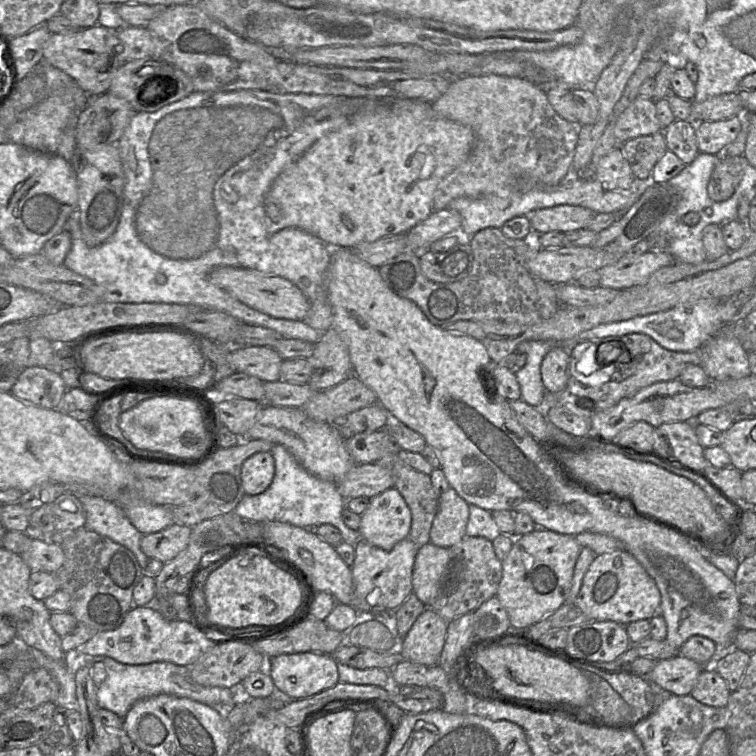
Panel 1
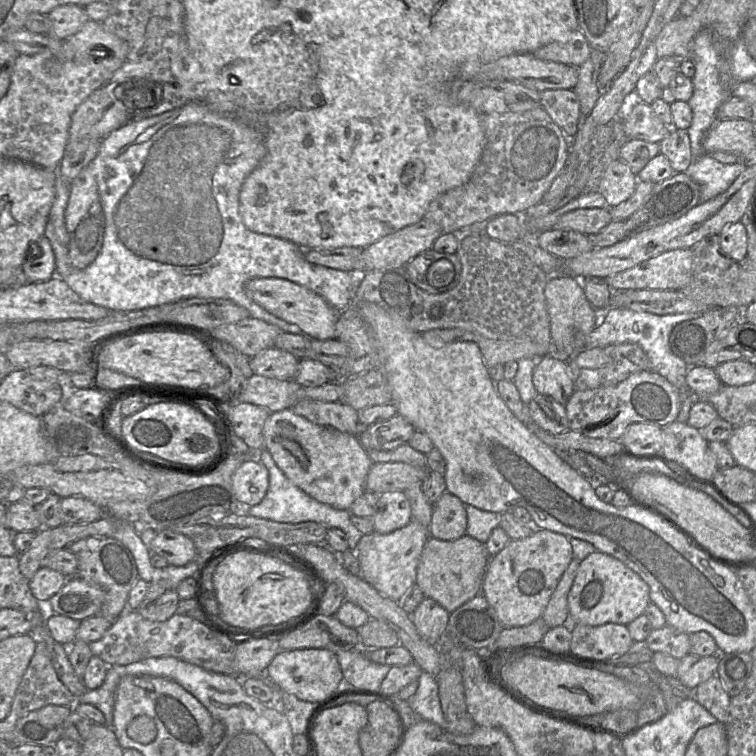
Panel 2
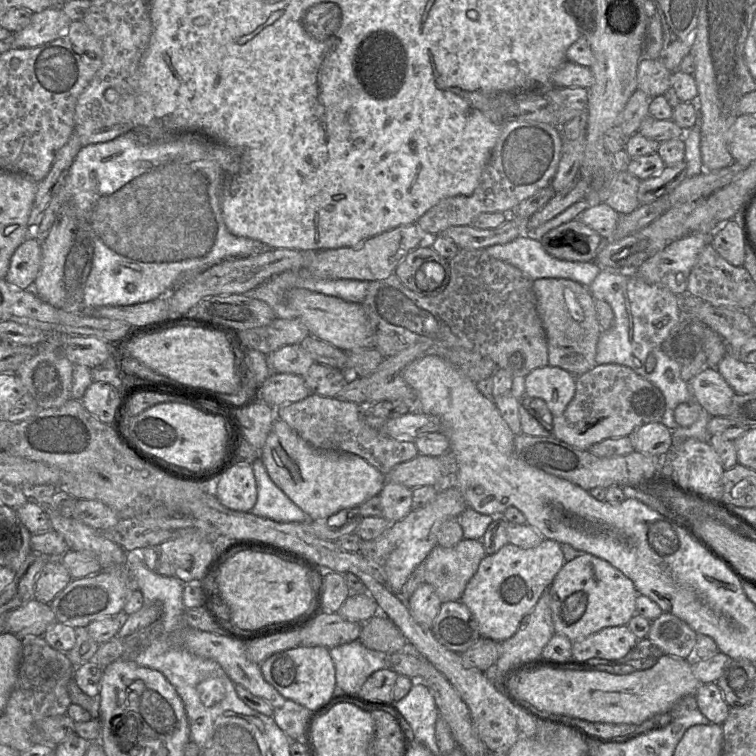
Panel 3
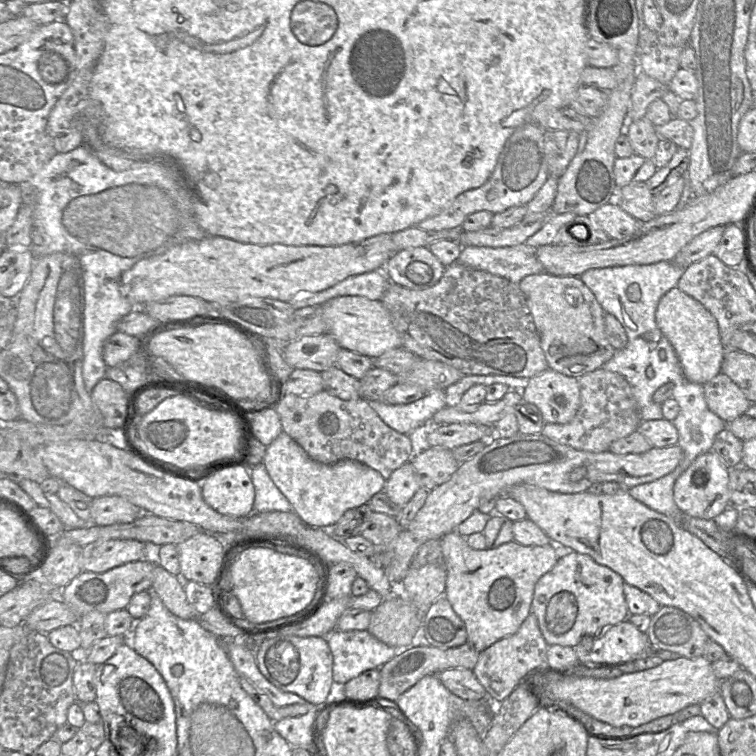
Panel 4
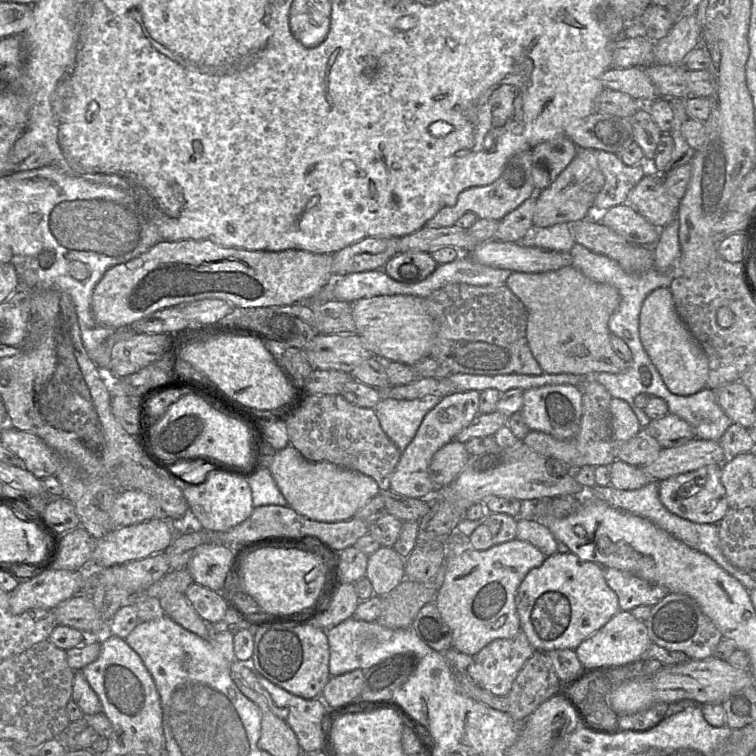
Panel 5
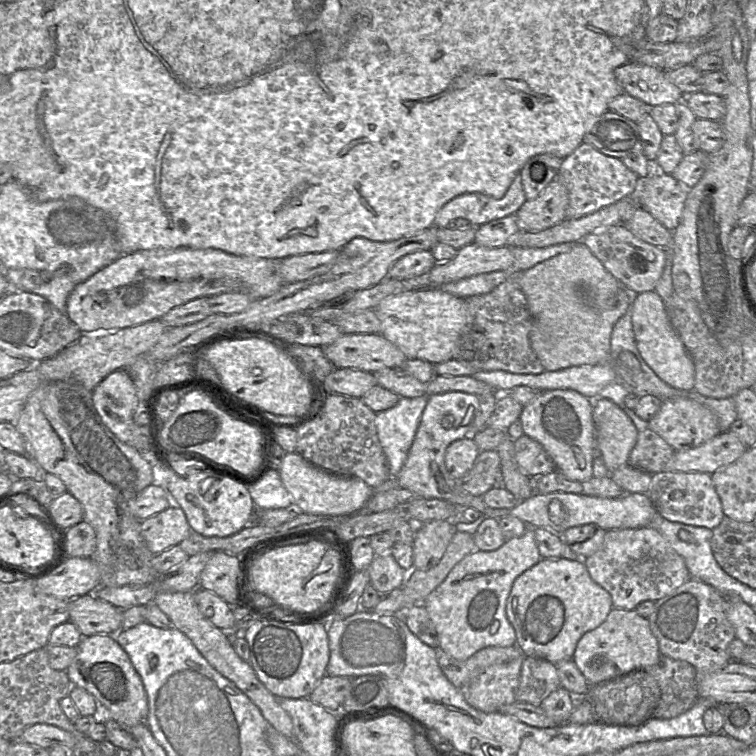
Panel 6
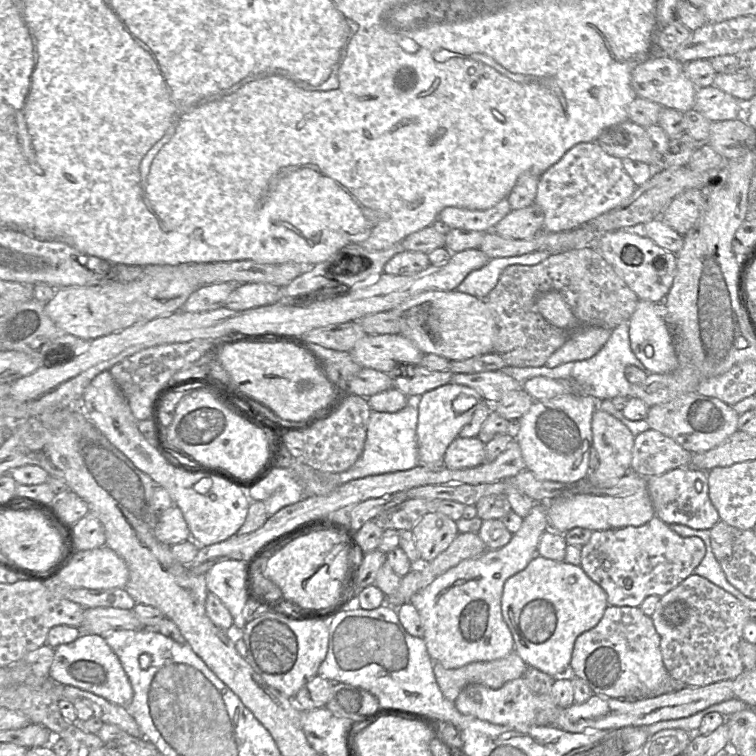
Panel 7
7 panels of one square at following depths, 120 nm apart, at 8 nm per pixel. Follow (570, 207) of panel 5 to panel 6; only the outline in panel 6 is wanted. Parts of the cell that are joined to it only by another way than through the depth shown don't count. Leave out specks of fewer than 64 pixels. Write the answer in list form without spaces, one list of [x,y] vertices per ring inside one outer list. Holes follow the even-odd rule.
[[[554,179],[532,200],[515,213],[519,231],[540,232],[567,218],[568,191],[559,179]]]

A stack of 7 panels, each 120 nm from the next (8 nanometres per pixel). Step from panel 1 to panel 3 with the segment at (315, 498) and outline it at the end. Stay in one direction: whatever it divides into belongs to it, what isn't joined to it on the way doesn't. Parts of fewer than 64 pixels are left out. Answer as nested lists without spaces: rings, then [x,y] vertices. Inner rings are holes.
[[[261,457],[252,463],[257,500],[251,513],[278,522],[307,522],[308,515],[271,479]]]

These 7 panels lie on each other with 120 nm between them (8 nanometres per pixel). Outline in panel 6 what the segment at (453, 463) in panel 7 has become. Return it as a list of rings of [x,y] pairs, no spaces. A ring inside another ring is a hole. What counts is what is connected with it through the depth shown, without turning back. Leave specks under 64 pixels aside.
[[[471,436],[452,442],[445,451],[445,466],[448,473],[460,480],[472,468],[480,450]]]

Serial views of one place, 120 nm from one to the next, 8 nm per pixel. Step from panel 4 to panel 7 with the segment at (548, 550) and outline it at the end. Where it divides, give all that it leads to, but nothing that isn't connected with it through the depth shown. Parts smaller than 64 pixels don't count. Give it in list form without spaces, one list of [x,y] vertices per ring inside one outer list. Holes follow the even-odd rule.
[[[537,502],[532,507],[530,513],[523,519],[520,529],[514,534],[512,534],[510,541],[506,545],[496,550],[486,550],[485,552],[483,552],[482,554],[476,557],[468,558],[459,562],[457,565],[449,568],[446,572],[437,576],[430,584],[421,588],[410,597],[409,603],[415,606],[415,608],[417,609],[420,615],[421,622],[424,628],[423,639],[426,643],[427,651],[434,662],[439,662],[445,668],[452,669],[452,668],[459,668],[471,662],[491,661],[491,660],[499,659],[508,655],[512,651],[514,651],[514,641],[513,641],[511,631],[509,630],[502,616],[501,597],[503,592],[503,586],[505,581],[509,577],[523,570],[529,564],[529,562],[535,557],[535,555],[538,554],[537,548],[540,542],[540,538],[547,529],[548,529],[548,521],[547,521],[546,502]]]

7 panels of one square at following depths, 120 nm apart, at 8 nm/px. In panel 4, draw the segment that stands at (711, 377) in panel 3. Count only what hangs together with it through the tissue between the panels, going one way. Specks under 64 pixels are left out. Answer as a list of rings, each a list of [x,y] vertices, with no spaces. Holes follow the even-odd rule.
[[[722,372],[706,382],[703,389],[709,409],[726,423],[745,414],[752,404],[743,391]]]

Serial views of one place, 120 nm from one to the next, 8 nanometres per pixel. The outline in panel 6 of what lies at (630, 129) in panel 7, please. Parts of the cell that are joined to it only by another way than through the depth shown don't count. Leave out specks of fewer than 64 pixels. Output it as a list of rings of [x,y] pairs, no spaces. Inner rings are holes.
[[[612,111],[605,112],[590,126],[582,143],[619,159],[633,152],[642,152],[637,123]]]

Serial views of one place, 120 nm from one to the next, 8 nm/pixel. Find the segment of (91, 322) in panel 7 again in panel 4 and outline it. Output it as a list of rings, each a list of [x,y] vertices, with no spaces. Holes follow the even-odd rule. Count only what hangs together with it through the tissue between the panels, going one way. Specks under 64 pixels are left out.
[[[391,234],[340,246],[259,246],[222,237],[205,237],[176,245],[163,254],[138,261],[120,277],[120,292],[135,308],[171,296],[198,297],[211,305],[226,305],[243,298],[271,298],[289,302],[299,292],[320,292],[354,275],[383,270],[394,252]]]

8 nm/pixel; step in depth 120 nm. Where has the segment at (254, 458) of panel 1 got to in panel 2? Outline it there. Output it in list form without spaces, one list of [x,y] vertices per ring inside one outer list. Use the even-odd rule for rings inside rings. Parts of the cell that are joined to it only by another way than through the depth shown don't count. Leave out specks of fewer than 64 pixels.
[[[247,459],[232,475],[233,494],[242,508],[258,504],[265,496],[268,486],[268,470],[259,460]]]

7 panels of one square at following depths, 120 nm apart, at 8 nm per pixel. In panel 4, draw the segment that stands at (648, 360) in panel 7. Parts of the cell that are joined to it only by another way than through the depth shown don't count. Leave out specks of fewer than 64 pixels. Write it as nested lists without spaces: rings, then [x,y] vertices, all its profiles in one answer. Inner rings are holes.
[[[674,287],[660,298],[655,321],[672,345],[688,381],[704,385],[721,372],[725,348],[721,342],[719,327],[713,315],[699,301]]]

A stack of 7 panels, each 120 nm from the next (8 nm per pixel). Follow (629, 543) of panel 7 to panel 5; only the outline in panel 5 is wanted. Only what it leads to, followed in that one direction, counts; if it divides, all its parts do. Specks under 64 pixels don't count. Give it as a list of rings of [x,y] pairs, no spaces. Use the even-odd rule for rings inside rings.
[[[604,568],[604,576],[607,584],[616,592],[623,611],[632,611],[641,605],[653,607],[671,593],[666,587],[615,568]]]

